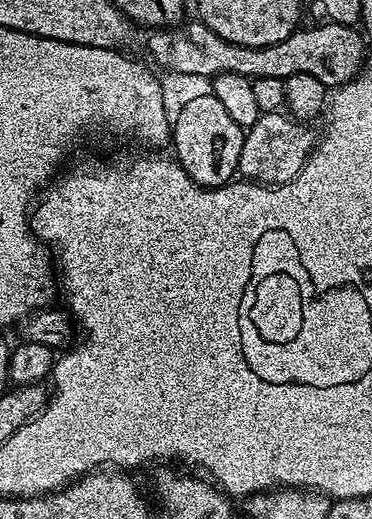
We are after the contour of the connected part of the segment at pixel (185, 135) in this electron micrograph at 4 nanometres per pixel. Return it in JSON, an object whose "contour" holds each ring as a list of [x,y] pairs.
{"contour":[[[213,94],[194,96],[182,109],[172,116],[172,149],[182,169],[205,188],[218,188],[221,184],[231,183],[238,167],[238,155],[242,149],[244,129],[236,126]]]}

